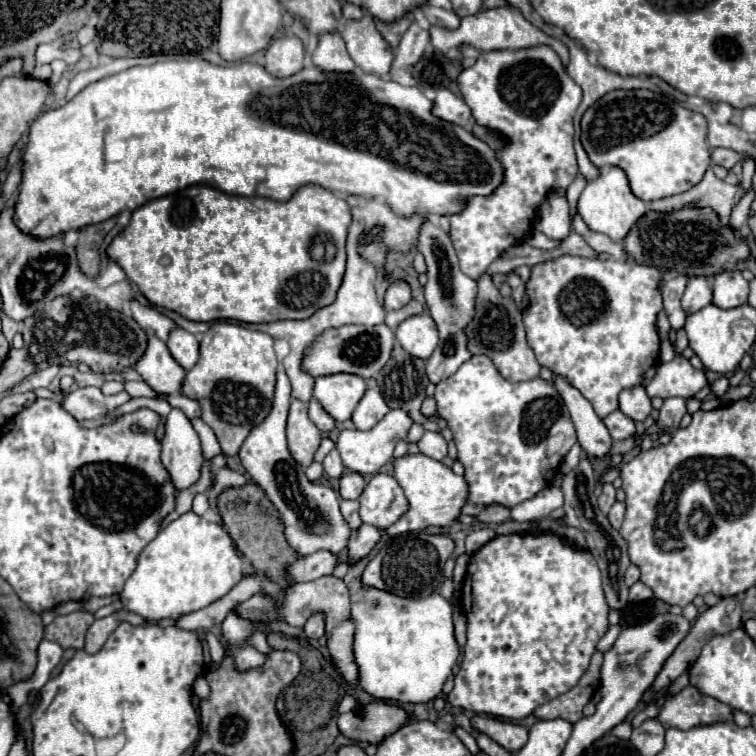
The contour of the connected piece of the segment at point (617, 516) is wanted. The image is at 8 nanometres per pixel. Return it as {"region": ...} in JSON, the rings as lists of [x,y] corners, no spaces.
{"region":[[[616,501],[614,505],[612,505],[612,509],[610,509],[610,513],[608,513],[608,519],[610,519],[610,523],[612,523],[612,527],[614,529],[620,529],[620,525],[622,525],[622,521],[624,521],[624,503],[620,503],[620,501]]]}

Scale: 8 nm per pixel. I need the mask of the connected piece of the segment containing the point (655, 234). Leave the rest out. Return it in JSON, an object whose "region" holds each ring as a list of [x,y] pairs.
{"region":[[[648,207],[646,215],[640,217],[634,227],[628,231],[628,235],[624,237],[624,249],[628,253],[628,257],[634,263],[640,265],[652,265],[652,267],[662,267],[666,275],[676,277],[676,275],[686,275],[686,277],[714,277],[718,273],[722,273],[724,269],[736,267],[736,263],[744,263],[750,259],[752,251],[750,245],[744,237],[744,243],[736,243],[734,231],[730,227],[724,227],[720,223],[718,213],[714,213],[710,207],[682,207],[678,211],[672,213],[658,213],[652,211]]]}

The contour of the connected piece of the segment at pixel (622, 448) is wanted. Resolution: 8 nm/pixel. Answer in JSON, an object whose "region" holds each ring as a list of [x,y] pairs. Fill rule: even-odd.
{"region":[[[628,437],[628,439],[624,439],[624,441],[614,441],[612,443],[612,449],[610,449],[610,453],[608,453],[608,457],[610,455],[616,455],[616,453],[620,453],[620,455],[624,455],[624,453],[628,453],[632,447],[634,447],[634,437]]]}

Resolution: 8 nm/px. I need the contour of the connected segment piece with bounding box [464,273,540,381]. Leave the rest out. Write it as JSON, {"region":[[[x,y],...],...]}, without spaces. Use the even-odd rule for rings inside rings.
{"region":[[[488,273],[478,279],[476,313],[474,313],[474,319],[464,329],[466,333],[474,333],[468,337],[468,351],[472,355],[490,357],[496,369],[500,371],[500,375],[504,375],[504,379],[508,381],[528,381],[540,373],[536,355],[526,341],[526,331],[522,321],[524,311],[530,309],[530,305],[532,301],[528,297],[522,299],[522,307],[518,307],[512,297],[504,297]]]}

